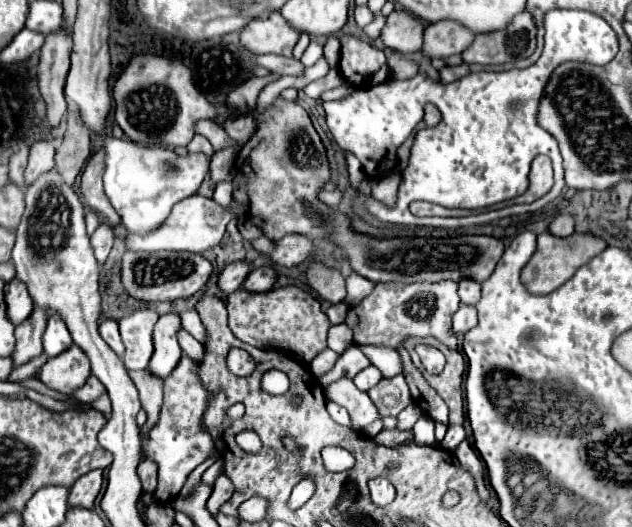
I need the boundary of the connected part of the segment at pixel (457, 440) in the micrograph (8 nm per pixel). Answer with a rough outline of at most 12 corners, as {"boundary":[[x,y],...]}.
{"boundary":[[449,426],[441,446],[455,450],[465,440],[463,426]]}

